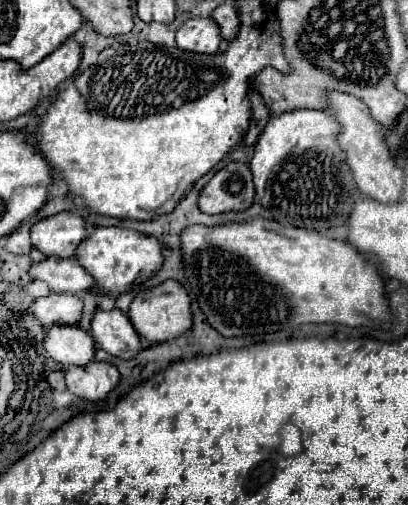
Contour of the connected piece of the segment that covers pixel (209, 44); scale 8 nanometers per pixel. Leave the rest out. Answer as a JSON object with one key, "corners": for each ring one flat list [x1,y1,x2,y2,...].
{"corners":[[191,17,175,35,177,47,195,53,217,53,221,43,219,27,209,17]]}

